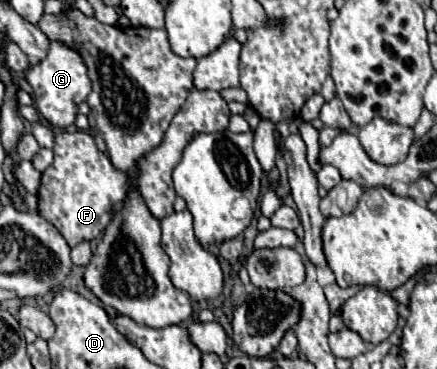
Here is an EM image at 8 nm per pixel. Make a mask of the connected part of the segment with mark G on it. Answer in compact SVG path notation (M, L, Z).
M51 42L49 54L43 62L39 62L37 66L29 68L25 72L27 82L33 88L33 102L35 108L39 110L39 114L51 124L51 126L59 126L59 128L67 128L75 122L77 118L77 108L79 104L89 96L91 92L91 82L87 78L87 66L83 64L81 56L67 48L61 42Z

